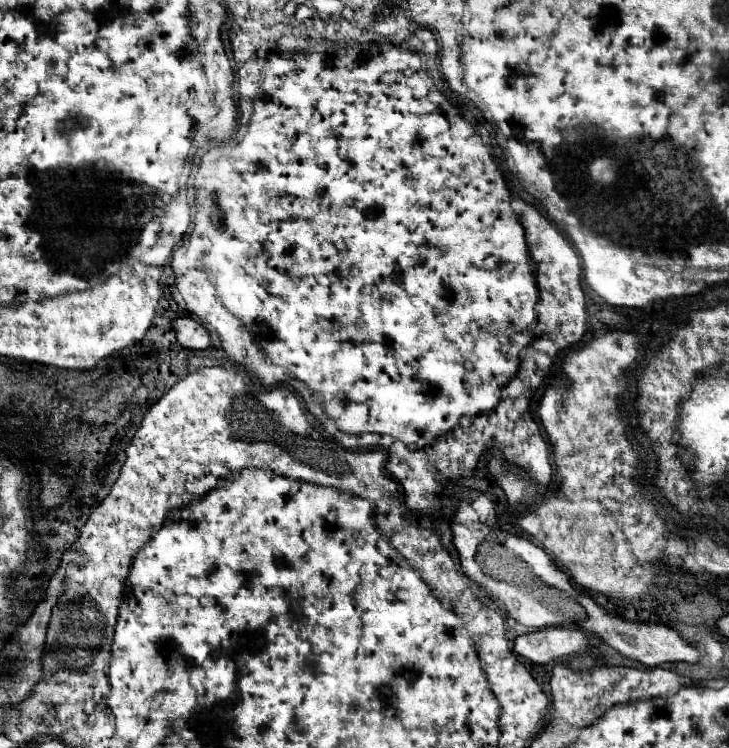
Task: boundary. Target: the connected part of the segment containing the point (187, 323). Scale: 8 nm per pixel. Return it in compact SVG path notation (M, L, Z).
M179 317L171 323L177 341L185 347L185 349L207 349L209 347L209 333L207 329L197 323L191 317Z

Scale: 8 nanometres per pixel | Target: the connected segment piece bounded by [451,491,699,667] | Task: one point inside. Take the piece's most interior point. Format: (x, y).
(521, 577)

